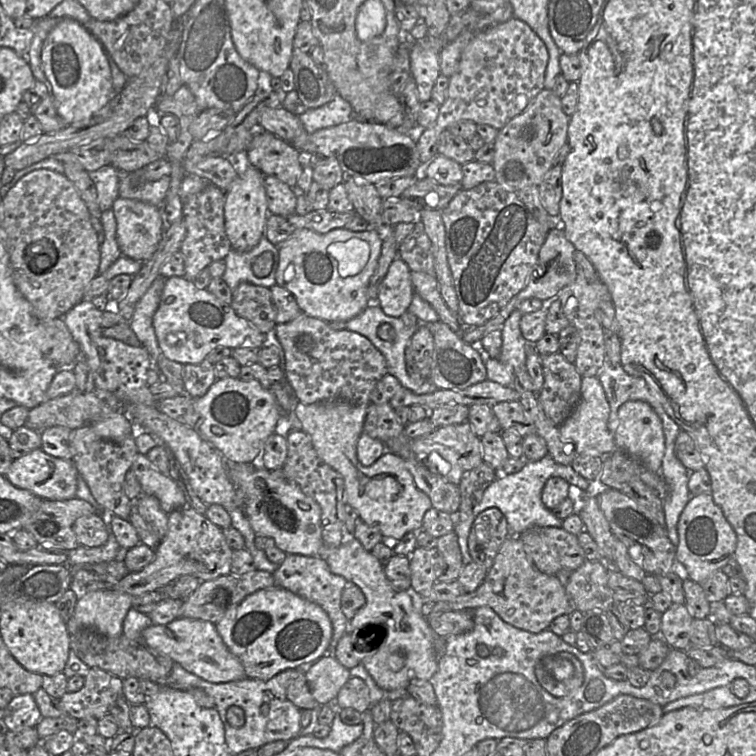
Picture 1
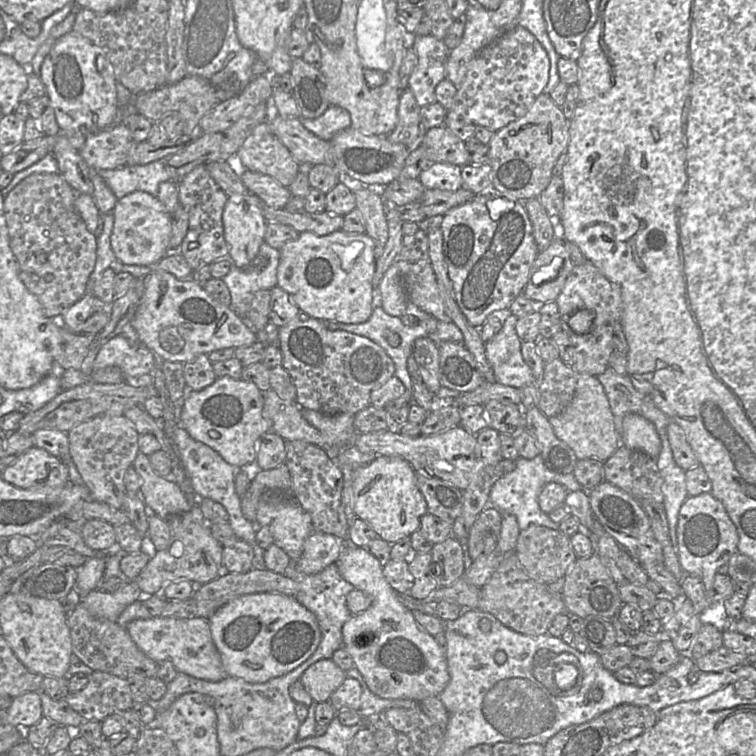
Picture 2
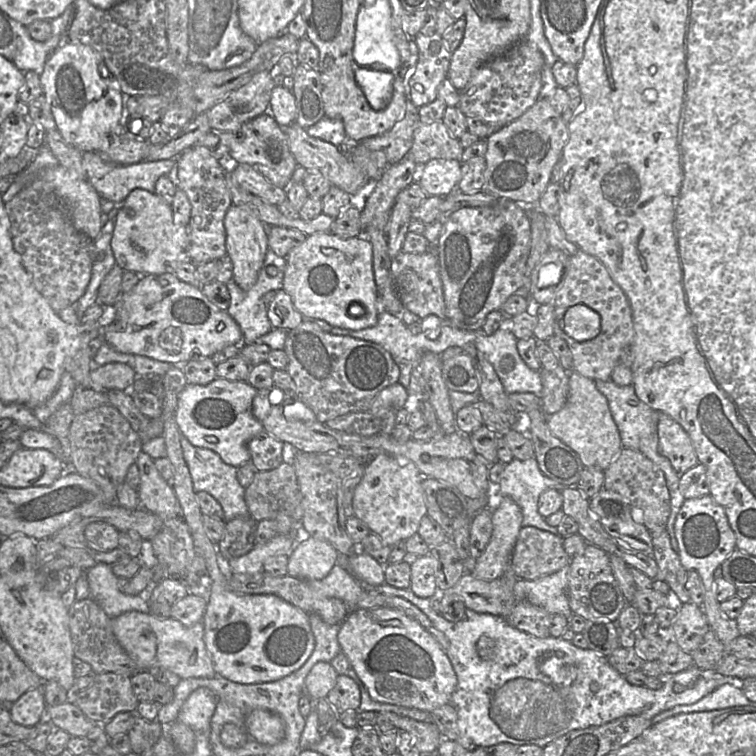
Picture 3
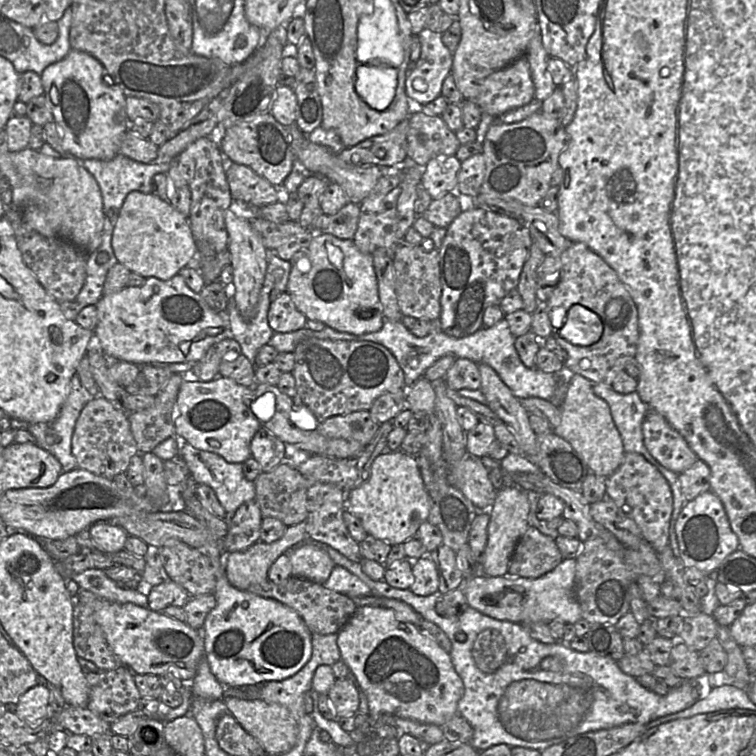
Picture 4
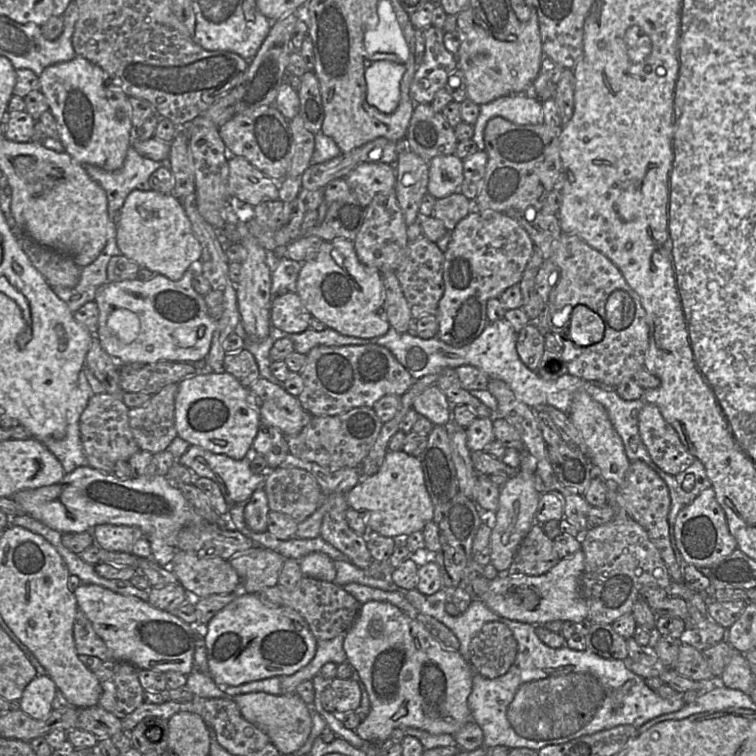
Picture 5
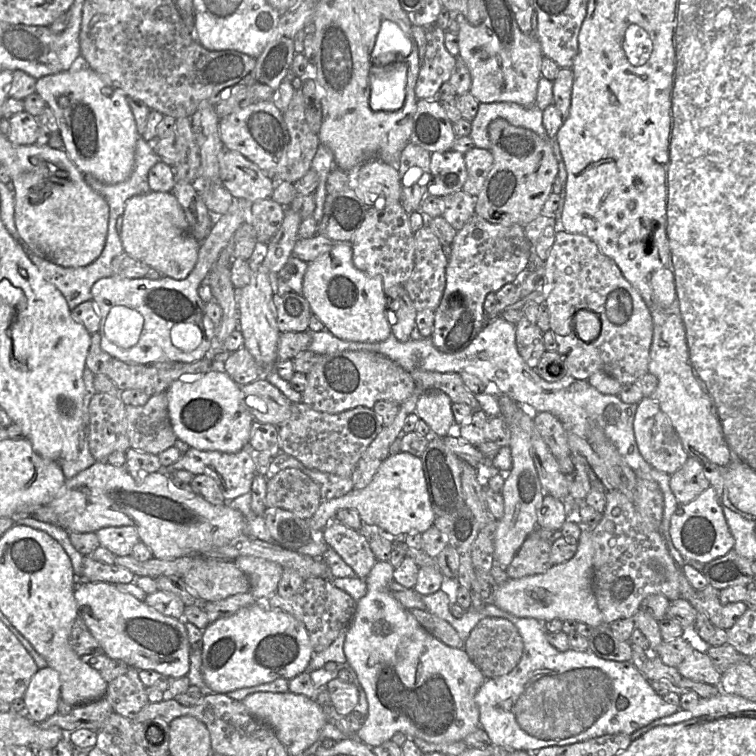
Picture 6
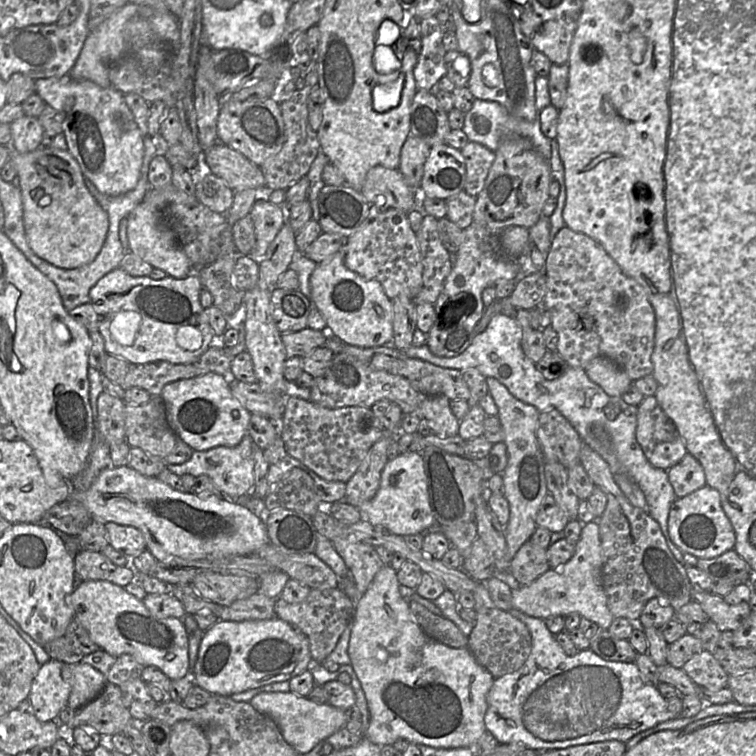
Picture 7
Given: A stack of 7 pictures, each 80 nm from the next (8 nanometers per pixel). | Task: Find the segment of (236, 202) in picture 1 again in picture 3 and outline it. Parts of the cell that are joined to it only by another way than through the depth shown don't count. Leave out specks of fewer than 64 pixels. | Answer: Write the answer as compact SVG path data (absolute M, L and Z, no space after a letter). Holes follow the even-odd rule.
M232 204L226 212L224 218L224 227L226 232L226 251L228 258L233 264L232 279L244 291L248 291L256 283L259 272L263 266L266 252L268 250L267 226L272 225L264 224L259 216L257 216L257 214L247 206L236 206Z

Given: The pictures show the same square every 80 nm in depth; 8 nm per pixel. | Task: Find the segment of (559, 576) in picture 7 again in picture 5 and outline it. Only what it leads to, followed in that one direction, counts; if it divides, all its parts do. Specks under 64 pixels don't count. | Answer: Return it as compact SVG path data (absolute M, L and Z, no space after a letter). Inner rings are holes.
M579 549L539 576L500 574L490 580L489 587L480 600L494 613L522 623L544 625L553 620L581 622L588 617L587 605L580 592L584 559L584 553Z

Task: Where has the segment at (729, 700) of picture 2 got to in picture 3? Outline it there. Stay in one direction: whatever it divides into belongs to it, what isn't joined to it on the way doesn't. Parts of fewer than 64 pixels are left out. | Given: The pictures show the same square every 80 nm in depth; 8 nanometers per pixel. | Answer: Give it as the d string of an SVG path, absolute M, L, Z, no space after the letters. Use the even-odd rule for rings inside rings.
M727 683L719 686L696 703L678 705L655 715L651 719L652 726L678 715L712 712L731 707L752 706L753 703L745 696L740 683Z

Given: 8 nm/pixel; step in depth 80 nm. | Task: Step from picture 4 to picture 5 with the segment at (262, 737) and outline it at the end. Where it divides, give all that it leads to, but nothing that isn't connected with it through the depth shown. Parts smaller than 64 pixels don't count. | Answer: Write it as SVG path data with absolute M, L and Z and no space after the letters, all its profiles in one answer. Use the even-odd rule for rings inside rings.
M251 692L232 697L243 717L268 735L281 754L290 754L300 749L307 741L312 729L311 706L297 693L271 695Z

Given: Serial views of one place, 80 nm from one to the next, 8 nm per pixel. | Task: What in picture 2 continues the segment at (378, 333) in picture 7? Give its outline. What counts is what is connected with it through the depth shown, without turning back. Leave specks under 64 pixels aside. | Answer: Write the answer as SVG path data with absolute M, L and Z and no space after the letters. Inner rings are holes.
M337 230L318 236L313 232L301 232L297 239L287 241L279 252L278 286L290 295L300 311L312 318L344 324L363 323L370 318L376 257L375 243L366 233Z

